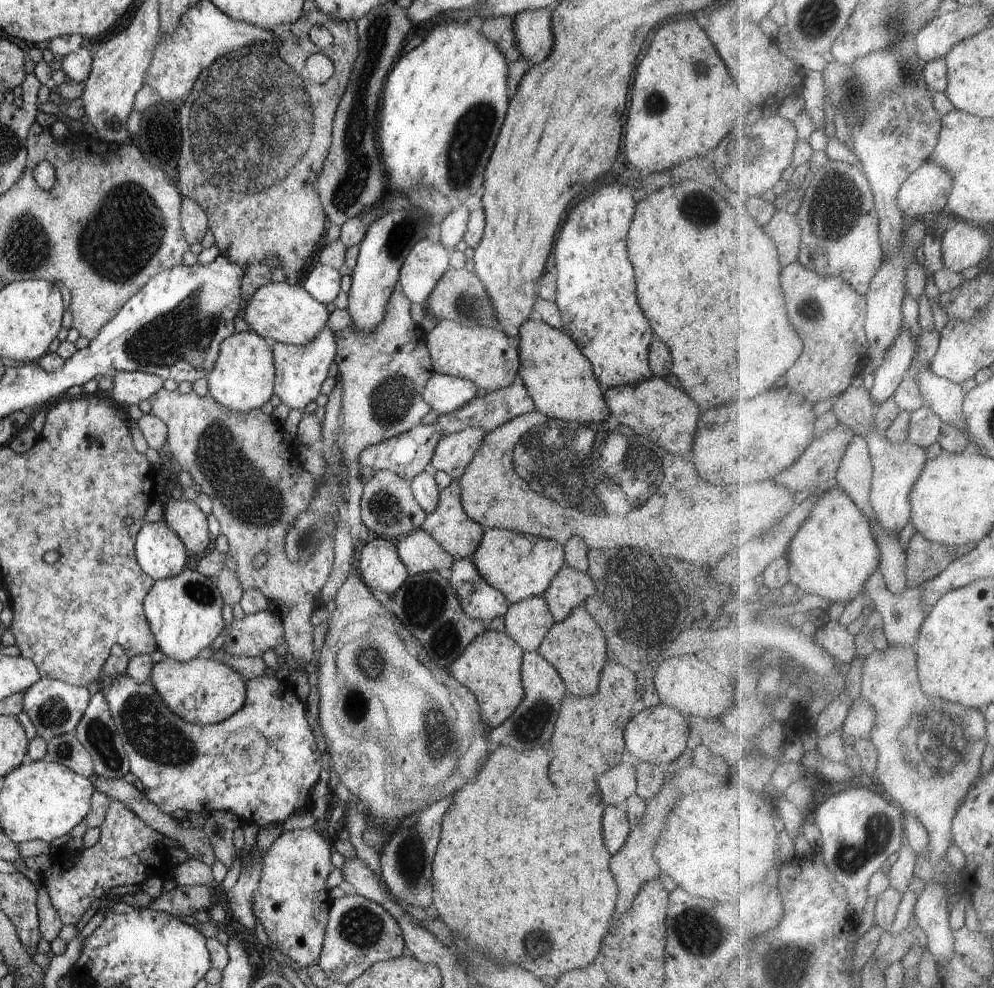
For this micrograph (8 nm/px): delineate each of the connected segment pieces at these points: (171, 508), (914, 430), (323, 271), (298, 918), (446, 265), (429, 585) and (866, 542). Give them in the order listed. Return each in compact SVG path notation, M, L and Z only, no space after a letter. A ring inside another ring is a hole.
M172 500L164 506L163 520L182 539L190 554L204 556L213 546L208 519L195 501Z
M922 407L914 412L910 438L914 444L925 449L939 442L945 422L934 410Z
M320 265L316 266L302 282L302 288L311 294L323 305L334 302L338 292L340 292L340 272L335 268Z
M308 827L284 830L263 854L262 876L253 896L253 913L263 924L270 942L276 943L279 952L297 967L308 968L318 964L321 955L332 901L328 894L329 888L326 886L328 874L334 869L331 861L332 851L332 846L326 843L322 833Z
M427 237L417 242L408 256L402 262L399 269L400 290L408 297L410 302L417 302L424 305L428 295L434 290L436 283L442 278L442 275L451 267L449 251L440 241L432 241Z
M436 571L409 574L406 582L392 596L394 614L406 630L420 640L419 643L428 650L430 660L440 668L448 669L449 664L463 653L468 644L486 630L481 620L468 618L464 614L450 581Z
M834 482L831 489L819 496L819 502L815 504L811 518L803 524L799 534L791 542L788 550L791 562L791 587L800 588L808 594L821 595L829 599L830 604L838 600L848 600L849 603L858 594L868 592L867 584L870 583L875 572L880 570L882 560L880 543L876 542L877 536L868 517L844 487Z

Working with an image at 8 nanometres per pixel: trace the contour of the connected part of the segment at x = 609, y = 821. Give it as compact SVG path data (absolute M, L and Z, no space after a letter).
M606 806L602 815L603 839L610 854L616 854L625 845L630 832L625 807Z

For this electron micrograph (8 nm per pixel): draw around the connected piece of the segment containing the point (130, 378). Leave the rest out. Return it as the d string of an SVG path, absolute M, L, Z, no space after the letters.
M115 371L113 374L114 388L108 396L115 404L139 404L149 399L155 392L162 389L164 379L142 371Z

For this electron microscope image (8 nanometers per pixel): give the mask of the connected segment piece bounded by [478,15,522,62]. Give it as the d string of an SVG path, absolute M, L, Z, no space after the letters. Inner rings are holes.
M511 16L496 17L479 22L479 31L499 48L508 62L522 58L517 49L517 40L513 33L513 18Z

